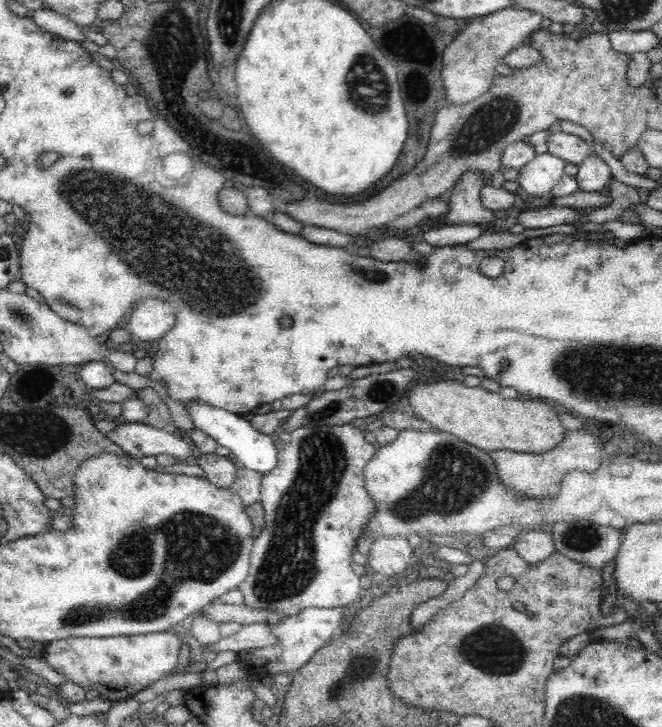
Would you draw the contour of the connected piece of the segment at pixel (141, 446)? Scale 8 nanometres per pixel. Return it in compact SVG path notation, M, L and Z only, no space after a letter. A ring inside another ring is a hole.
M119 420L115 430L106 435L134 459L169 454L181 462L191 453L190 445L184 442L181 434L165 432L147 422L132 423Z

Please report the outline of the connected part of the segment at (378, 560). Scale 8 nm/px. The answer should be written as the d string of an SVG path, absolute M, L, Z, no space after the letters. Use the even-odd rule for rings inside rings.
M378 537L371 546L366 562L375 570L374 575L379 580L386 580L402 574L413 552L408 539Z

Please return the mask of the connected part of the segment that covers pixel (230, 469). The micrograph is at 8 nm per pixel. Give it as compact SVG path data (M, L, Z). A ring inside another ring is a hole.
M208 453L198 458L197 462L204 470L203 478L212 486L228 490L234 483L237 470L228 457Z

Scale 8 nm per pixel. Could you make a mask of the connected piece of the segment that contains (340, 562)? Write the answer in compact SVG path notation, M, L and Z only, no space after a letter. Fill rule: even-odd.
M319 425L306 426L292 430L290 432L290 441L286 447L278 452L277 462L274 468L270 469L268 474L263 476L261 483L260 503L264 505L265 528L262 533L255 538L250 550L250 570L247 573L246 580L238 584L240 592L244 597L244 605L252 609L267 609L268 611L281 611L285 617L295 616L306 608L349 608L349 604L358 600L358 597L364 592L360 588L360 577L352 569L352 553L356 549L357 539L361 534L365 524L377 514L377 502L374 502L373 496L367 490L365 478L365 468L369 460L376 455L375 445L368 443L364 439L362 431L353 425Z

